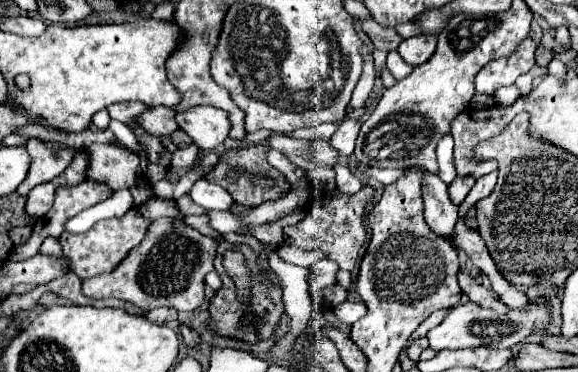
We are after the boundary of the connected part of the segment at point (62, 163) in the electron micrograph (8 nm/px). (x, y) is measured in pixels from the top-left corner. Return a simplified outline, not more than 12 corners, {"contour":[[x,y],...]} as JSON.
{"contour":[[37,139],[27,143],[31,169],[19,185],[27,195],[35,185],[61,175],[75,149],[51,151]]}

